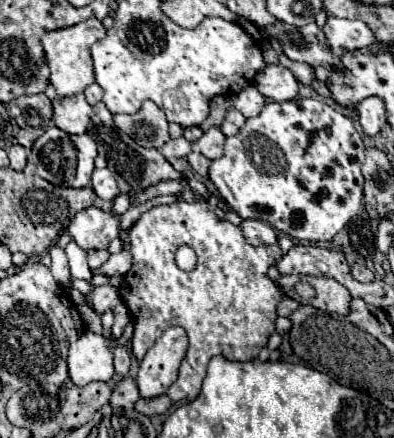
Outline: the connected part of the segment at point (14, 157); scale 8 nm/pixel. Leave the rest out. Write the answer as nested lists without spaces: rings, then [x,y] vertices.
[[[15,143],[15,145],[11,145],[11,149],[9,149],[9,159],[11,159],[11,169],[15,169],[15,171],[21,171],[23,167],[27,164],[28,151],[19,145],[19,143]]]

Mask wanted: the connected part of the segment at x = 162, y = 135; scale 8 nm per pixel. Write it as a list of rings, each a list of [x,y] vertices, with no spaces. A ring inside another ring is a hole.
[[[145,101],[135,115],[115,115],[113,121],[123,133],[137,139],[143,147],[161,149],[169,139],[167,117],[153,101]]]

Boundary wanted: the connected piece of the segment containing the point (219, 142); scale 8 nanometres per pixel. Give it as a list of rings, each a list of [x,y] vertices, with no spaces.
[[[211,127],[193,145],[195,145],[195,151],[205,155],[207,159],[217,159],[223,155],[223,141],[225,141],[225,135],[217,127]]]

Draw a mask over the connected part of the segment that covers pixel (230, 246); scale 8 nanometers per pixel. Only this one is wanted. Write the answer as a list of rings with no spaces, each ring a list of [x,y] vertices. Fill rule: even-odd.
[[[199,199],[197,203],[177,201],[173,205],[157,205],[149,209],[131,227],[125,249],[133,253],[133,267],[127,271],[127,275],[123,275],[119,293],[135,319],[135,333],[131,339],[133,355],[137,359],[143,359],[143,355],[161,337],[161,333],[173,325],[181,325],[189,335],[189,349],[181,363],[179,377],[171,385],[171,393],[167,391],[167,397],[171,401],[181,401],[181,399],[193,401],[199,395],[207,363],[211,357],[225,355],[227,359],[235,361],[255,359],[261,347],[267,345],[269,335],[275,333],[277,305],[285,297],[285,293],[277,283],[269,279],[267,269],[279,257],[283,257],[279,245],[253,247],[251,243],[247,243],[239,227],[231,225],[229,221],[217,221],[215,213],[207,209],[207,201],[203,199]],[[179,245],[189,245],[197,253],[197,267],[193,271],[181,271],[177,267],[175,251]]]

